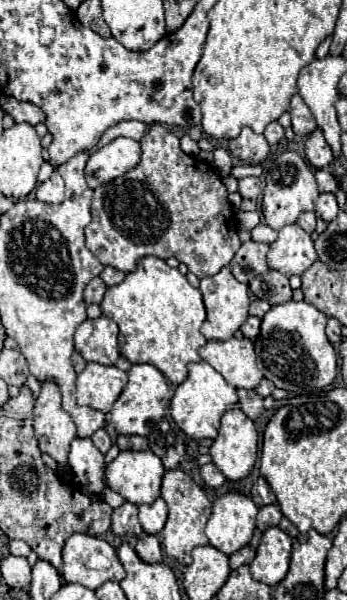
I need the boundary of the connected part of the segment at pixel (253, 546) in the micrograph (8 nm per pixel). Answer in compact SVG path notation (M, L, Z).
M255 531L255 537L251 539L251 543L249 543L247 547L243 547L241 551L237 551L237 553L229 559L231 569L237 569L237 567L241 567L241 565L249 565L249 563L253 561L253 557L255 557L255 553L257 553L259 539L261 539L261 533L259 533L259 531Z

